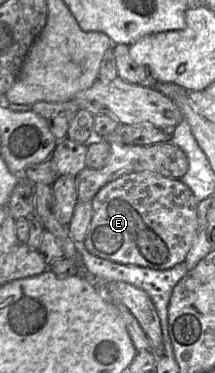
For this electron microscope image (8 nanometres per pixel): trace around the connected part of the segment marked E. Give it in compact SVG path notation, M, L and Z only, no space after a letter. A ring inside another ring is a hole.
M152 172L126 174L102 187L91 203L93 215L83 244L99 258L167 270L185 261L197 236L199 201L180 179Z

